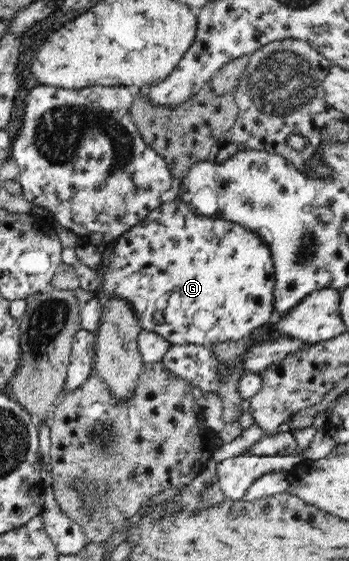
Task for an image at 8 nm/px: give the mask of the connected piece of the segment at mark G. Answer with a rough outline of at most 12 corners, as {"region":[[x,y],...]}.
{"region":[[162,204],[102,256],[101,300],[171,345],[274,312],[269,247]]}

